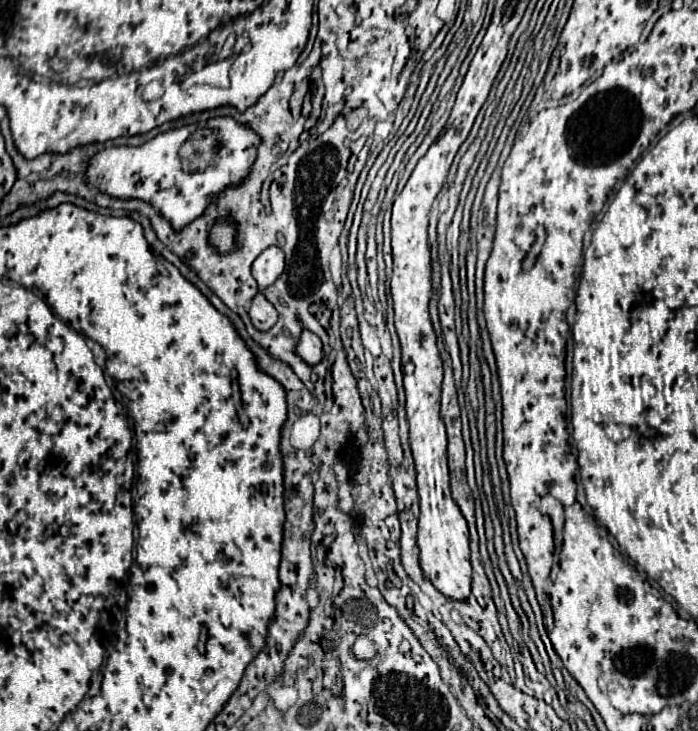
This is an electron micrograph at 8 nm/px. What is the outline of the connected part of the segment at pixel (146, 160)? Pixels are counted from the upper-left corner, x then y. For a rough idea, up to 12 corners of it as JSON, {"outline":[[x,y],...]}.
{"outline":[[216,116],[220,162],[182,170],[192,126],[88,162],[88,186],[152,204],[180,232],[212,196],[238,186],[260,136]]}

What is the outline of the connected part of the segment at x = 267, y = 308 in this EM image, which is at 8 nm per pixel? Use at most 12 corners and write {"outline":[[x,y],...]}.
{"outline":[[264,298],[252,302],[250,320],[266,332],[276,324],[278,314]]}

